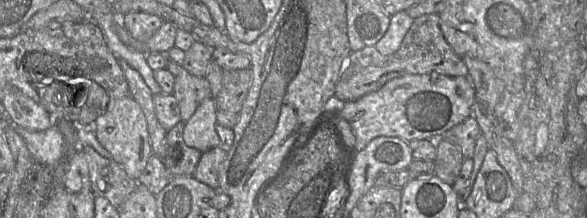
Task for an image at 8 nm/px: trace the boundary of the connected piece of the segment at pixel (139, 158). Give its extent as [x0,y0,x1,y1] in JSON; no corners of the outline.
[92,95,153,180]

